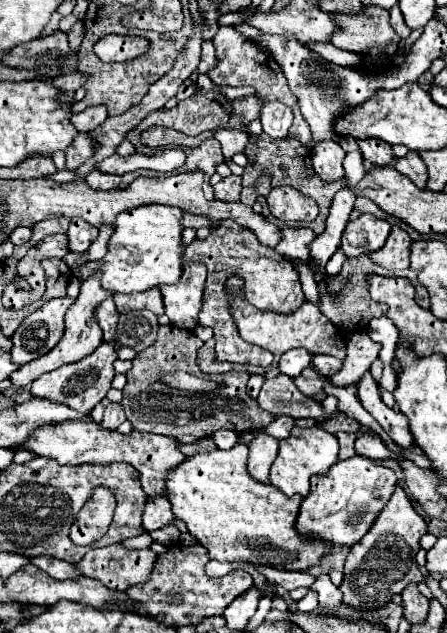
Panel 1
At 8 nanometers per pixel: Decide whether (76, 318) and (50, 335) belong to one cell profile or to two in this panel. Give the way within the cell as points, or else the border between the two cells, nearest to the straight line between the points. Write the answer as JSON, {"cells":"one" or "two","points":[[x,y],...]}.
{"cells":"two","points":[[19,367],[45,356],[56,347],[56,344],[64,336],[66,312],[69,311],[70,306]]}

